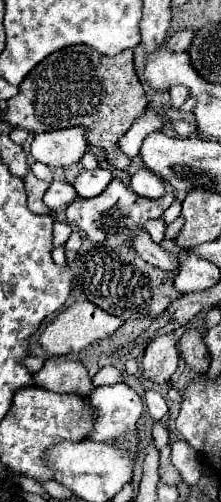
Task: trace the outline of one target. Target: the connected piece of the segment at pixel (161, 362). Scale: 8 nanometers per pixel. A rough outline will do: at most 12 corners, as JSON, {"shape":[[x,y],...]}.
{"shape":[[174,332],[152,338],[142,368],[168,382],[178,368]]}

